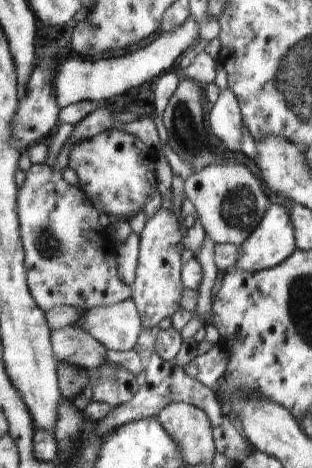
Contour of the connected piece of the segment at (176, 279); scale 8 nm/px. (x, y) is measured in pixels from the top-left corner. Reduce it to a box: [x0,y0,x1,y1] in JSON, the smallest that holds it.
[131,207,184,329]

